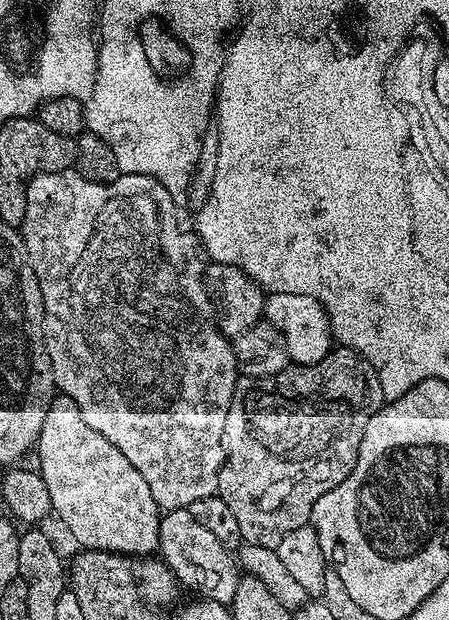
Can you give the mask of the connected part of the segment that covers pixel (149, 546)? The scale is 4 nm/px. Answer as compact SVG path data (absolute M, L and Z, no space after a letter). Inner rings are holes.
M54 396L47 411L47 419L43 419L43 431L39 431L36 453L35 465L47 483L53 513L65 524L66 531L78 541L81 549L126 553L128 557L148 557L158 552L159 527L163 513L157 508L155 495L151 495L151 487L147 487L147 479L143 479L143 475L139 475L139 471L131 467L127 455L123 455L123 451L119 451L119 447L115 447L111 439L103 439L99 431L94 431L81 418L79 407L70 397Z

